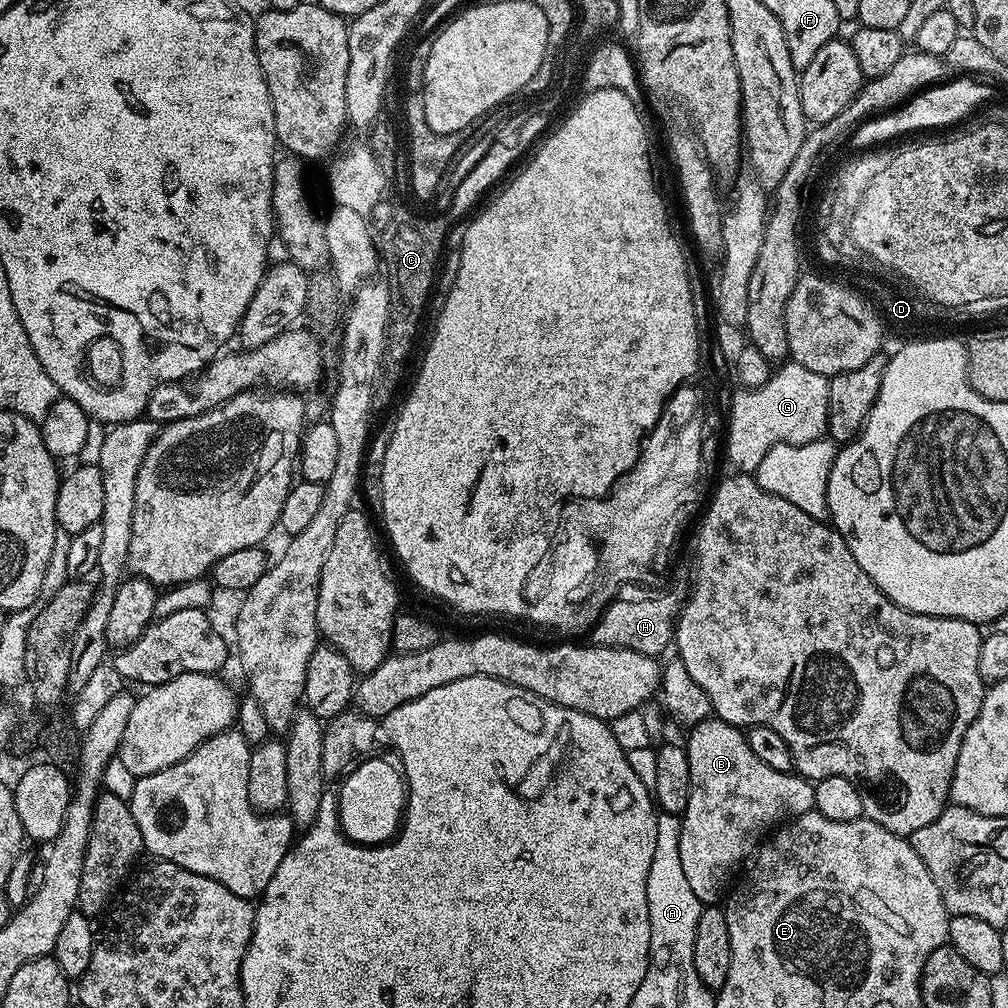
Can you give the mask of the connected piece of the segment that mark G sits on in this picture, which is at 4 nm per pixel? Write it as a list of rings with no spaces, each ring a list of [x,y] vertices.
[[[795,362],[783,363],[760,387],[739,387],[730,402],[726,452],[744,474],[755,473],[758,463],[776,444],[806,445],[821,439],[828,429],[829,377]]]

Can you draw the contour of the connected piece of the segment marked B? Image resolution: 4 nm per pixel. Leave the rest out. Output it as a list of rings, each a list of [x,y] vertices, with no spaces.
[[[709,718],[700,724],[691,725],[689,732],[692,733],[686,739],[686,747],[690,762],[690,794],[680,825],[682,870],[701,905],[712,906],[725,895],[726,889],[733,883],[732,875],[736,867],[757,851],[765,834],[771,833],[792,817],[815,809],[816,790],[813,781],[792,772],[779,772],[774,770],[774,766],[762,762],[762,758],[750,750],[745,733],[737,725],[728,724],[719,718]]]

